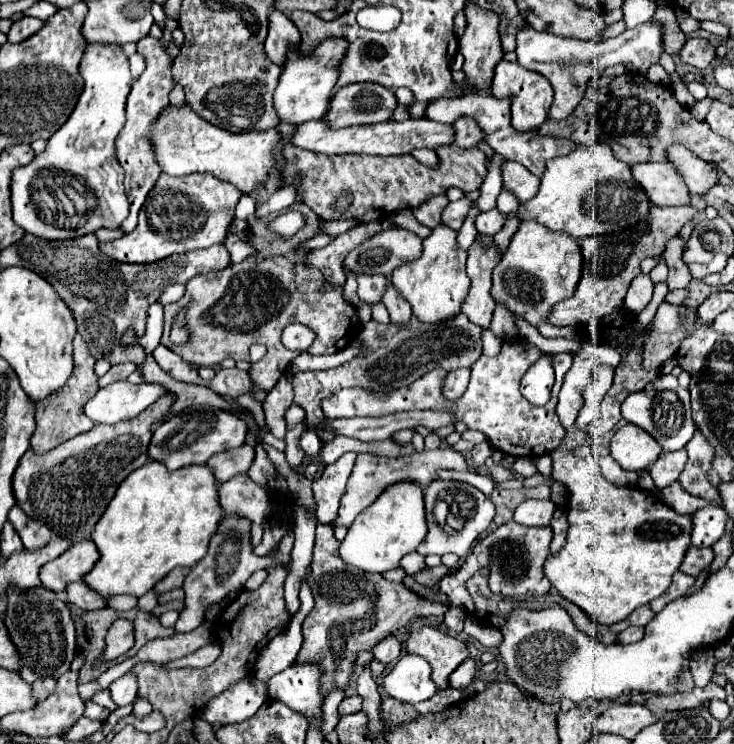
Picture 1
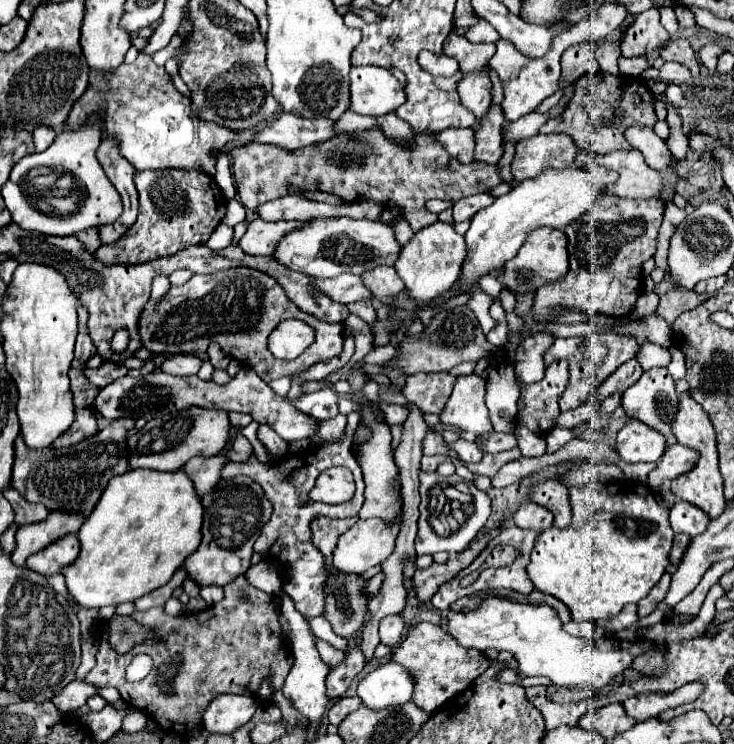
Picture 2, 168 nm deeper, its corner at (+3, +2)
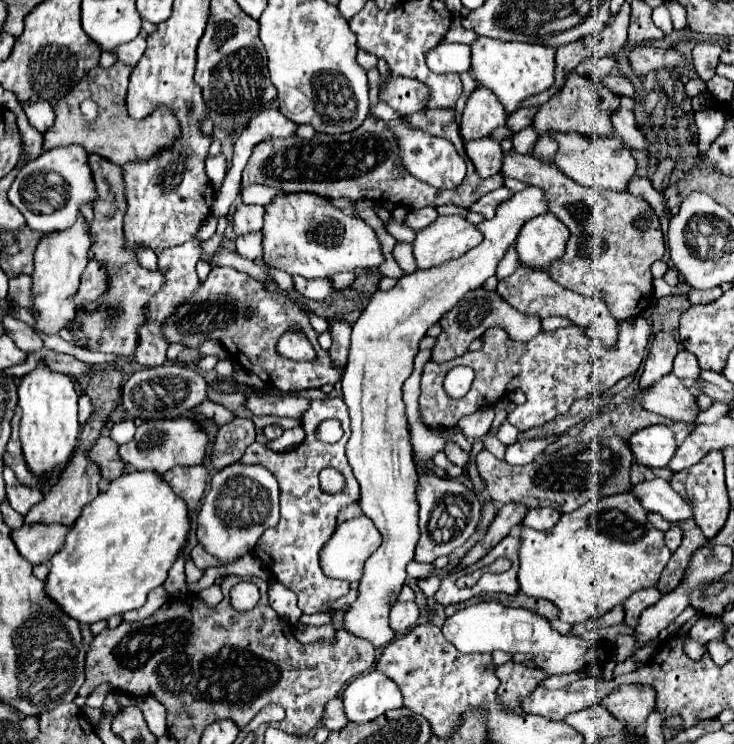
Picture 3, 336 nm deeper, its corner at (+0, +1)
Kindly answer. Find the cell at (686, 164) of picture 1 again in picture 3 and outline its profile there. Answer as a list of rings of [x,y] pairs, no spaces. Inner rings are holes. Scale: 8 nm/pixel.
[[[616,109],[616,113],[612,113],[612,123],[616,129],[616,135],[622,137],[622,141],[636,149],[636,151],[646,151],[648,149],[648,141],[644,131],[640,129],[636,117],[632,111],[628,109]]]

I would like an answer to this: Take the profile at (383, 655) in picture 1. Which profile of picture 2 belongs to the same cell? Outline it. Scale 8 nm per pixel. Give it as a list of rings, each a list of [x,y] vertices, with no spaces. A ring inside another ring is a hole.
[[[401,614],[385,616],[385,618],[381,620],[381,626],[379,626],[381,642],[393,648],[393,646],[401,640],[401,632],[403,632],[403,628],[405,628],[405,620],[403,620]]]

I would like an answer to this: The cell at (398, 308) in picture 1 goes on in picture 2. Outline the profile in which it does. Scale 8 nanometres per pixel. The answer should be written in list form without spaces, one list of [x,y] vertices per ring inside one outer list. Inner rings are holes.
[[[377,266],[369,272],[363,272],[361,280],[365,282],[365,288],[369,288],[371,294],[385,304],[389,304],[405,288],[395,268],[385,268],[385,266]]]

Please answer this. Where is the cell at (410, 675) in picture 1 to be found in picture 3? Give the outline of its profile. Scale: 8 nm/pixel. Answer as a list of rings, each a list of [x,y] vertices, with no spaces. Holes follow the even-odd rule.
[[[372,669],[356,677],[342,695],[344,711],[354,723],[368,723],[390,709],[404,705],[398,685],[382,671]]]

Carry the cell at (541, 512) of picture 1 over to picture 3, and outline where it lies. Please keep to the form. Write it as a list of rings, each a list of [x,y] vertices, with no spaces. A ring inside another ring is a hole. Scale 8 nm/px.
[[[544,507],[544,509],[528,509],[522,525],[530,527],[530,529],[546,531],[546,529],[552,529],[558,523],[558,519],[560,519],[560,513],[556,513],[554,509],[548,509],[548,507]]]

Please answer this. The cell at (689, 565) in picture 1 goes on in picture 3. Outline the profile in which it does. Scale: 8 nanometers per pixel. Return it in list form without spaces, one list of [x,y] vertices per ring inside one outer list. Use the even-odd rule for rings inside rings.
[[[672,525],[668,531],[666,531],[666,547],[674,553],[678,547],[680,547],[680,541],[682,541],[682,529],[678,525]]]

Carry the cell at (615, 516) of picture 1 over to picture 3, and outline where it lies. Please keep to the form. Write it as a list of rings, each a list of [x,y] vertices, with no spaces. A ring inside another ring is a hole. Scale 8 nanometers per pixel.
[[[630,491],[586,501],[580,509],[564,513],[552,529],[536,531],[524,527],[520,537],[520,591],[530,597],[542,597],[552,601],[560,609],[560,619],[570,625],[598,619],[606,615],[614,605],[624,603],[632,593],[656,585],[662,569],[670,559],[670,551],[664,545],[664,531],[656,529],[648,521],[648,511]]]

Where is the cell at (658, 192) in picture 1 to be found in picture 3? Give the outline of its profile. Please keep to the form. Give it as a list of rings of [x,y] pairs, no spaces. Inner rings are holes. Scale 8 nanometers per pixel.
[[[548,133],[558,141],[560,149],[554,157],[554,165],[574,179],[580,185],[592,189],[608,189],[608,191],[628,191],[628,185],[634,175],[638,175],[638,161],[632,157],[630,149],[624,147],[618,135],[610,139],[588,139],[576,133]]]

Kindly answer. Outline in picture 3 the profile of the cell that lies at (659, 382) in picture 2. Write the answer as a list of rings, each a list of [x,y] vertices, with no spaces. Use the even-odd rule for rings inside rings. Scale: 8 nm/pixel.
[[[658,331],[652,337],[648,357],[644,361],[644,371],[640,377],[640,389],[650,389],[656,381],[672,373],[672,361],[678,355],[678,341],[670,331]]]

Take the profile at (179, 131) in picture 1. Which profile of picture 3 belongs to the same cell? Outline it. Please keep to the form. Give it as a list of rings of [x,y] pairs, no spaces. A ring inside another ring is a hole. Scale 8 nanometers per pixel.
[[[114,63],[112,67],[94,67],[80,85],[76,85],[66,97],[54,103],[56,121],[52,129],[44,133],[44,149],[62,147],[62,145],[82,145],[88,153],[98,153],[104,159],[126,165],[130,161],[148,161],[170,149],[180,139],[180,121],[176,113],[160,105],[142,121],[134,121],[126,111],[126,87],[134,65]]]

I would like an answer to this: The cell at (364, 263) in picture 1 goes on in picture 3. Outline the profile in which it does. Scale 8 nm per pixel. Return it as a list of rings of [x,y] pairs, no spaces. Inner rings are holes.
[[[290,193],[266,205],[264,261],[280,271],[302,277],[332,277],[342,271],[378,269],[384,263],[382,245],[370,225],[344,215],[316,193]]]

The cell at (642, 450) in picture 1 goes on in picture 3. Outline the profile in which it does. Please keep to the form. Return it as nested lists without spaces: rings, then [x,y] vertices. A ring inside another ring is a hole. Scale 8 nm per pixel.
[[[650,425],[628,439],[634,459],[646,467],[666,467],[676,451],[674,433],[666,425]]]

